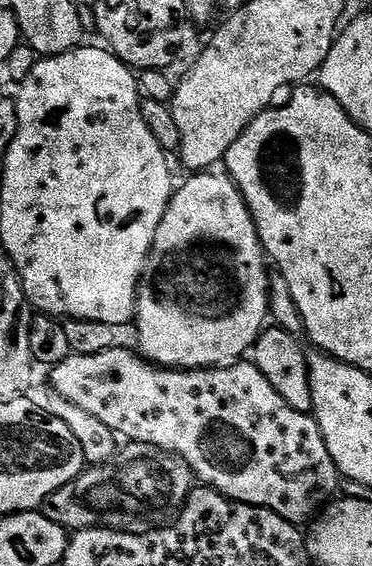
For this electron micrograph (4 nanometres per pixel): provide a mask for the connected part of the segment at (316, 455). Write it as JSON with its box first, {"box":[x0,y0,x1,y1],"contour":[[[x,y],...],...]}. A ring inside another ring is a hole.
{"box":[50,347,341,526],"contour":[[[114,347],[100,354],[70,355],[50,373],[51,389],[56,394],[87,409],[128,442],[153,445],[183,457],[204,486],[231,501],[271,509],[281,519],[302,526],[303,521],[310,522],[336,496],[335,488],[341,483],[340,471],[329,455],[314,416],[293,411],[253,363],[236,363],[220,369],[164,369],[151,364],[138,352]]]}

